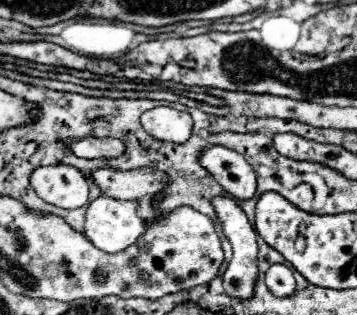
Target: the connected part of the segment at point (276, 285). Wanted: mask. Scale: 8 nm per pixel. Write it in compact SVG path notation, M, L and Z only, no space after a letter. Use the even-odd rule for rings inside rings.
M273 264L273 266L267 270L265 284L267 284L267 288L269 288L275 296L279 296L279 298L293 296L293 292L295 292L293 272L291 272L287 266L283 266L283 264Z

